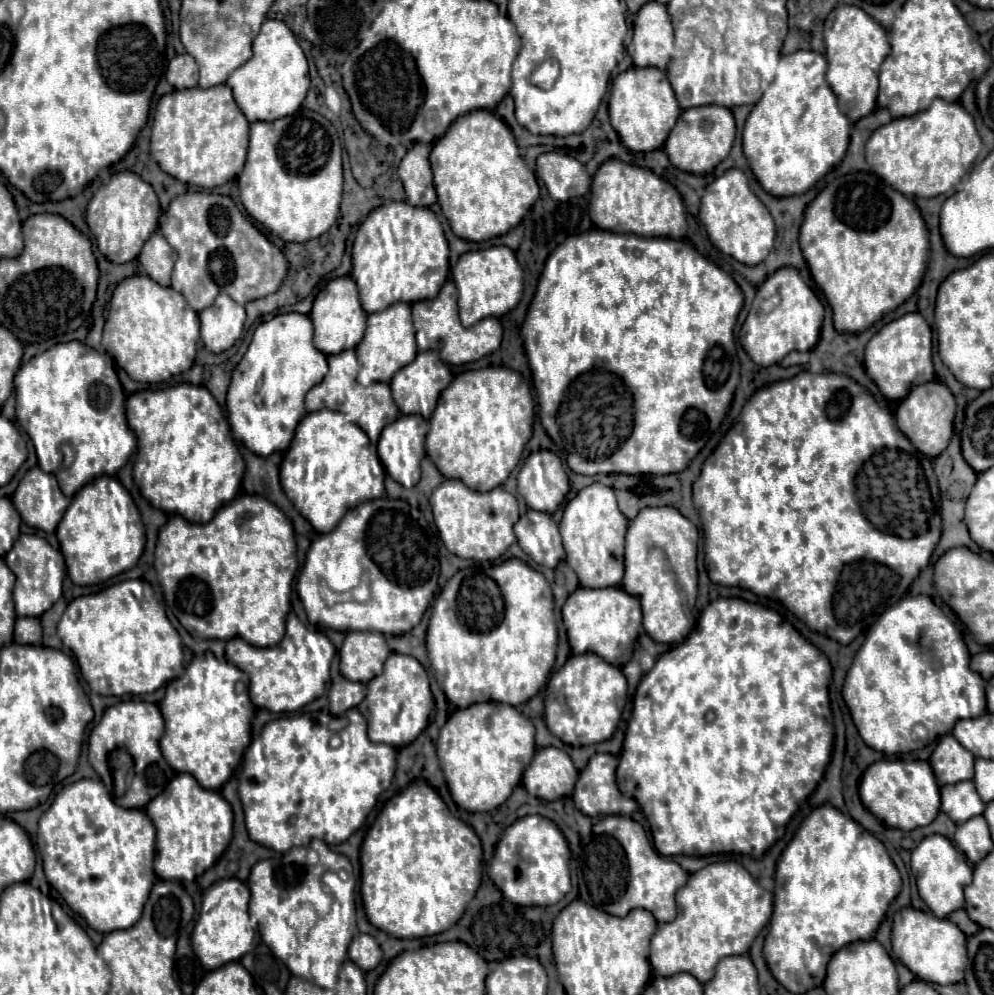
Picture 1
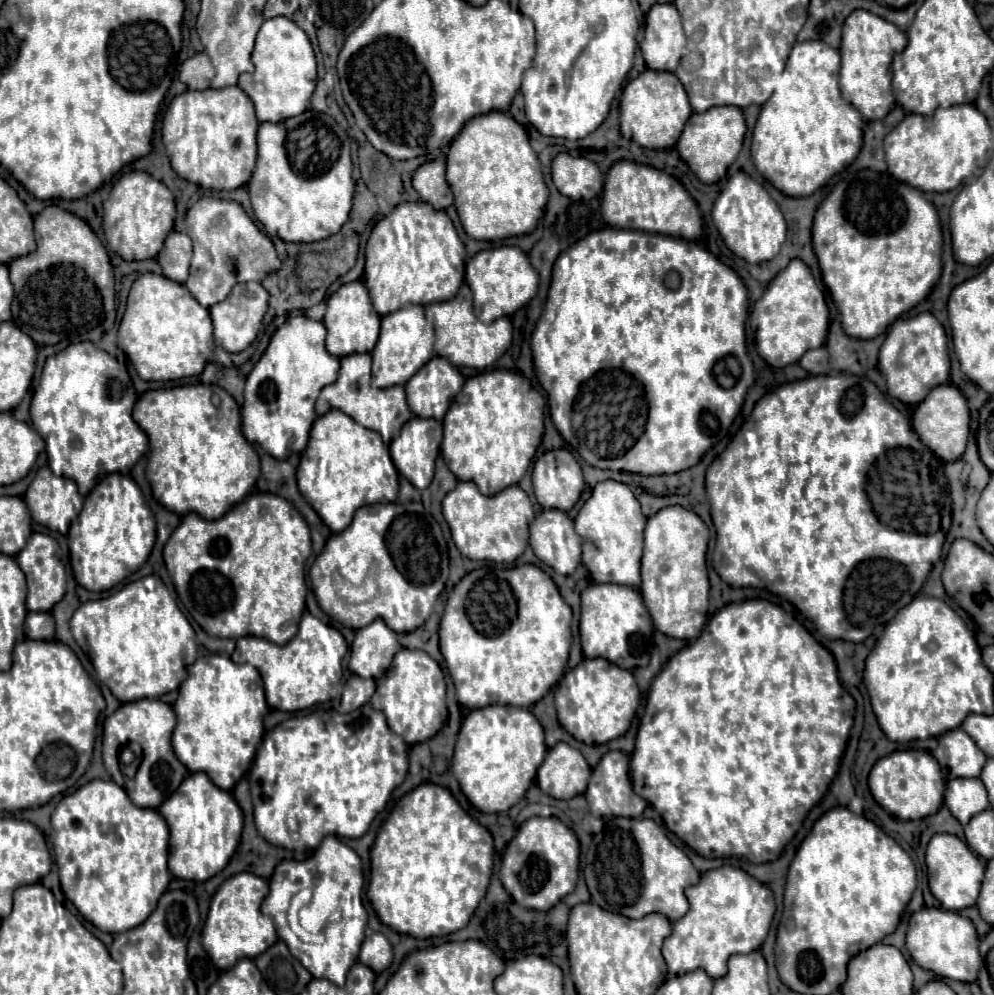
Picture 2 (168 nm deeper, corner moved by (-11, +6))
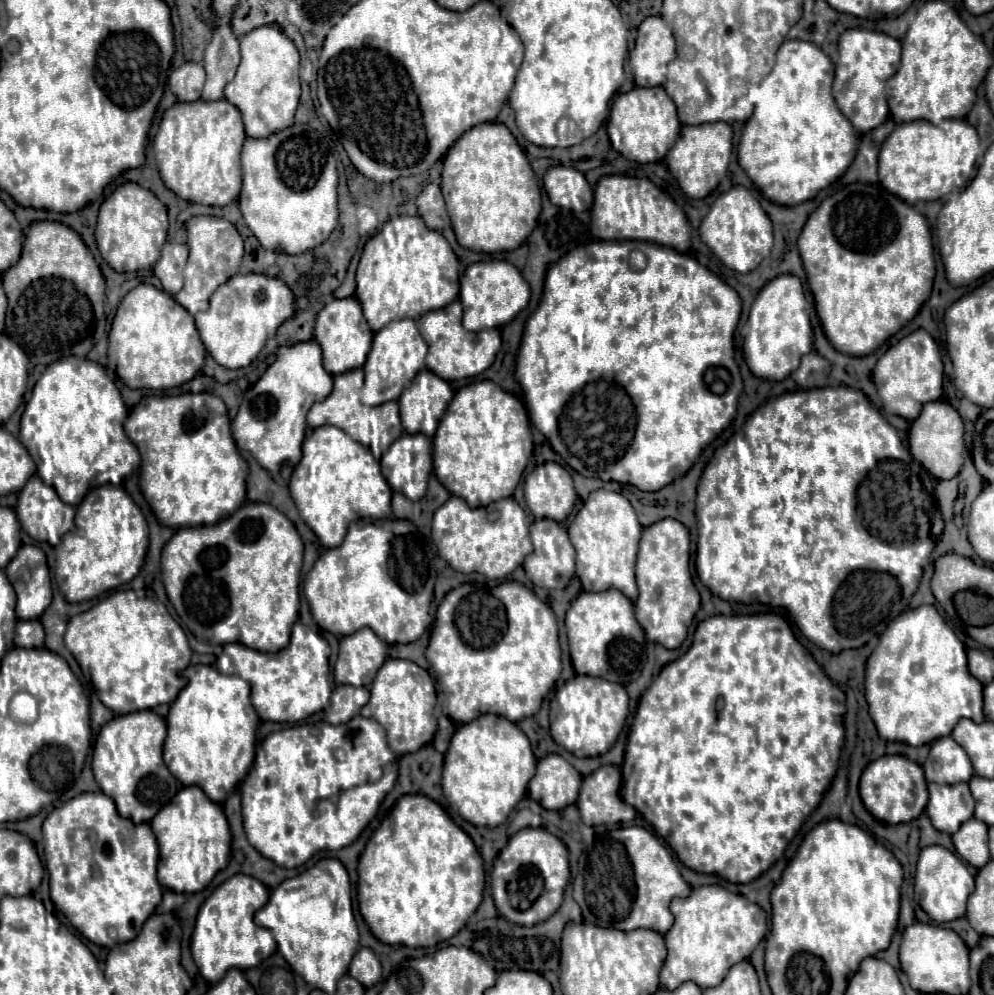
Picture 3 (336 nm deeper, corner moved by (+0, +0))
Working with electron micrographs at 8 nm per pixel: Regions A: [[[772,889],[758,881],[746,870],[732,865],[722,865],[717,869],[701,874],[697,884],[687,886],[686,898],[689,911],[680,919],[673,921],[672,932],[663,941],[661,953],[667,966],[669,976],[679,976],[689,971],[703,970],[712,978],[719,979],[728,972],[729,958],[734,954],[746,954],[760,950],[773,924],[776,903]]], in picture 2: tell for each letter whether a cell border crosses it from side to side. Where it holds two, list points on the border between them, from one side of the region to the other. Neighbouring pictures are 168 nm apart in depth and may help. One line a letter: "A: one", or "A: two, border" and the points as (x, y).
A: one

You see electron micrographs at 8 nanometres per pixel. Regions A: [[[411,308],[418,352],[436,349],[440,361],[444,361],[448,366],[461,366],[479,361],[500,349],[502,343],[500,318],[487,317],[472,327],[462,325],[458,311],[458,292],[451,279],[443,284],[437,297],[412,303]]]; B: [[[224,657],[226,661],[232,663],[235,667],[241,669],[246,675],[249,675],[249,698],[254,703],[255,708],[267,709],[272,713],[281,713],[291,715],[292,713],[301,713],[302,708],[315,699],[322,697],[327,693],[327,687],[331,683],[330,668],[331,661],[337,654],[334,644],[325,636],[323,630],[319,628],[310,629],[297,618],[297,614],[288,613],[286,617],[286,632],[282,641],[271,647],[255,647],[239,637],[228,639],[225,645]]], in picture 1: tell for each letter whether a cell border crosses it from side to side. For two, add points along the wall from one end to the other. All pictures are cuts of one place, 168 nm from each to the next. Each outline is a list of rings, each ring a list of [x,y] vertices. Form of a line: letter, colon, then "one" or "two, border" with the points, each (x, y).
A: one
B: one

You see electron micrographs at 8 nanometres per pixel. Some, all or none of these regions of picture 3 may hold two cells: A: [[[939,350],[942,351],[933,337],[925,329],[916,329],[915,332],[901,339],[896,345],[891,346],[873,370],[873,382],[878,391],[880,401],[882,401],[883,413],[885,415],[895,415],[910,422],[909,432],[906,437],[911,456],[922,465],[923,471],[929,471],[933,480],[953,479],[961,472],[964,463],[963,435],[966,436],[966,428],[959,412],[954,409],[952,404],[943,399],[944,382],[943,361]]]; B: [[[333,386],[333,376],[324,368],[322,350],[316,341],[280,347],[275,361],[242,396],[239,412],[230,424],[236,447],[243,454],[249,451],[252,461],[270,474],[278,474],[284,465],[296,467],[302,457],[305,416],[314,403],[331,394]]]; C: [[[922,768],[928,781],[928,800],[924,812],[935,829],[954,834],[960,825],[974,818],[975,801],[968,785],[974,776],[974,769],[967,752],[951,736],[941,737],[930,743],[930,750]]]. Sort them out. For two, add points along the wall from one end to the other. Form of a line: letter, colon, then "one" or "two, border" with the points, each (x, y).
A: two, border (942, 399), (928, 401), (921, 408), (918, 415), (910, 422)
B: one
C: two, border (928, 782), (948, 783), (967, 782)

